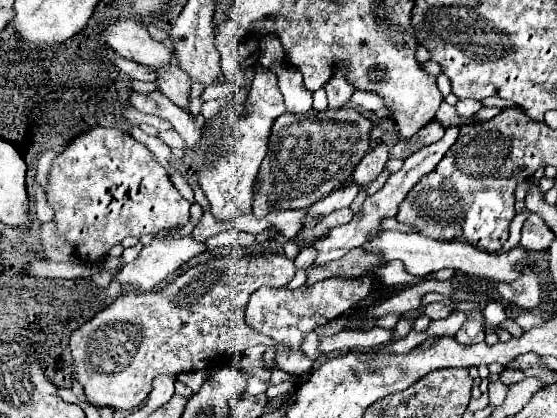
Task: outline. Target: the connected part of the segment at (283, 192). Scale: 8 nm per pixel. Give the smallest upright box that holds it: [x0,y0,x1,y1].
[256,108,374,210]

